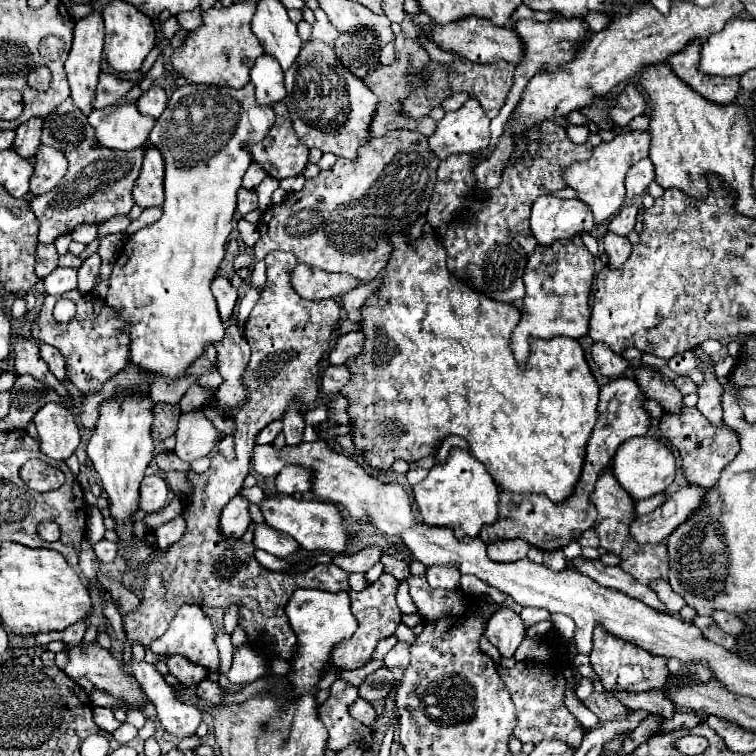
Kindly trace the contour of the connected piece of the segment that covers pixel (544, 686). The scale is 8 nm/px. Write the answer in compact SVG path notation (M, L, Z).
M560 650L556 652L556 656L552 656L546 662L522 660L522 662L516 662L512 668L498 666L498 676L502 676L502 682L506 684L510 698L516 706L518 724L514 728L514 736L522 744L528 744L528 742L540 744L542 740L554 740L556 738L556 740L566 742L572 750L576 750L580 746L580 740L584 738L586 730L574 718L574 714L570 714L570 710L564 704L568 680L560 672L560 668L562 668Z

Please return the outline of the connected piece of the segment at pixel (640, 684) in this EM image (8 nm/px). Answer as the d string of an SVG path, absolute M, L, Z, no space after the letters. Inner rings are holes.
M602 628L594 630L594 648L590 652L590 662L606 692L638 694L638 692L658 690L658 688L664 688L664 684L670 676L670 672L666 668L666 660L662 656L652 656L650 652L644 652L642 648L636 648L630 642L608 636Z

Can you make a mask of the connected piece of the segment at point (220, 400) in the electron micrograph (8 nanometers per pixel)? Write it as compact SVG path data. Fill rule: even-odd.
M236 324L228 326L226 336L220 344L216 344L218 350L218 372L222 376L222 384L216 390L216 406L224 412L224 416L232 416L234 408L242 408L248 398L248 386L244 384L244 368L250 360L250 346L244 340L242 332Z

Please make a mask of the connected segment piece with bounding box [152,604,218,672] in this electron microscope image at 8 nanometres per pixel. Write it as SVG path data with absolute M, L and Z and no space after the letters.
M182 606L170 622L166 634L152 642L156 654L180 654L208 670L218 668L214 628L200 606Z

